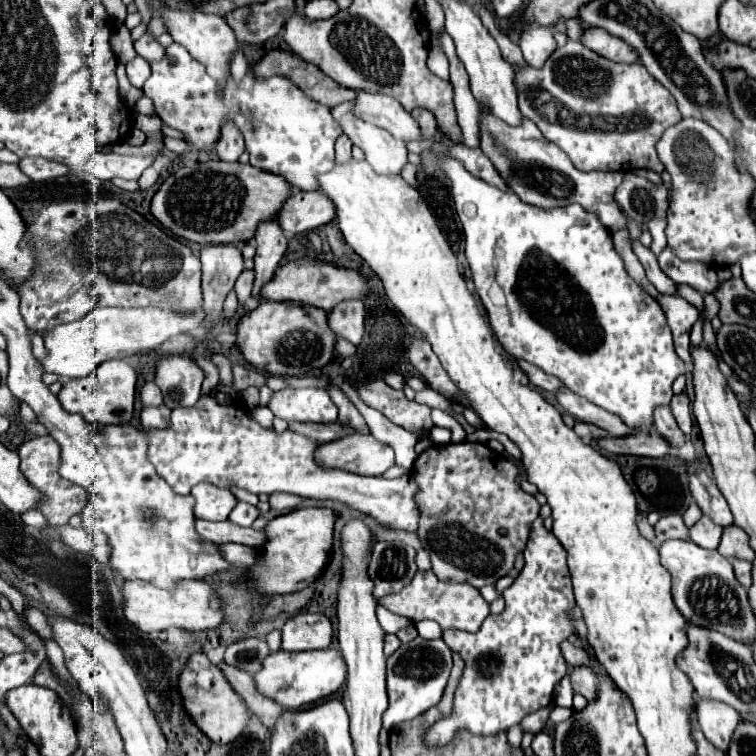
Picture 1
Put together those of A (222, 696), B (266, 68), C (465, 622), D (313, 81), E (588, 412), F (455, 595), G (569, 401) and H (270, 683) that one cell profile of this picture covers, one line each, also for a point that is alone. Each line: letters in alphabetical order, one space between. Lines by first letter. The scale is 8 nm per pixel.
A
B D
C F
E G
H

